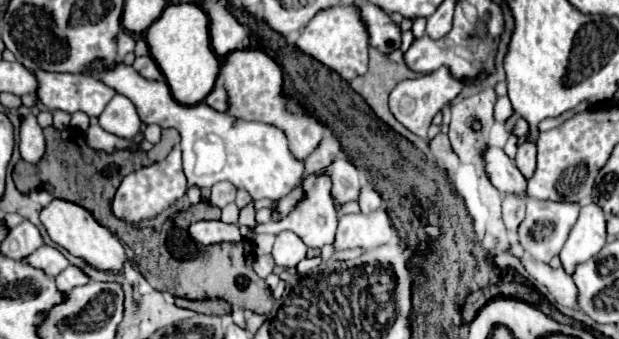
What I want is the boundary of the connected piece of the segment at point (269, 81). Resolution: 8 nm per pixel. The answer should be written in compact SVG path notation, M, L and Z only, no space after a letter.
M244 48L234 50L224 56L220 66L220 76L224 78L224 88L228 96L228 112L236 120L258 120L278 126L292 144L294 158L304 160L312 154L318 142L324 136L324 124L320 124L310 112L304 112L300 104L290 100L282 88L282 70L280 66L262 50Z

